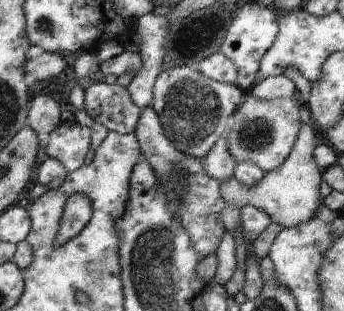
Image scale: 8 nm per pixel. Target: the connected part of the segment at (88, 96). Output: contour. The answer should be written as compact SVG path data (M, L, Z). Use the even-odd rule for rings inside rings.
M94 80L84 89L84 110L95 122L120 134L133 134L142 108L133 103L126 87Z

